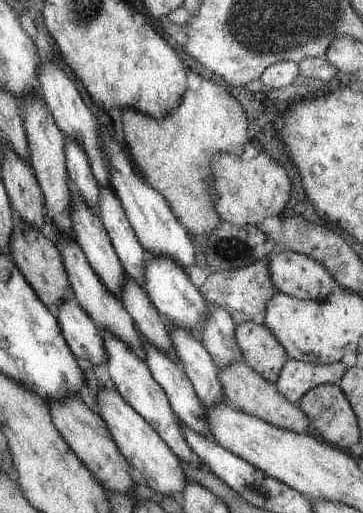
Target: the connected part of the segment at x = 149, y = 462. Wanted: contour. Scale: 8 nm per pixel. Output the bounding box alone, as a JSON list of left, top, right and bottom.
[97,388,188,496]

